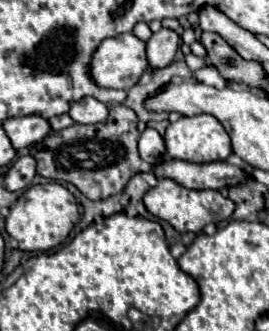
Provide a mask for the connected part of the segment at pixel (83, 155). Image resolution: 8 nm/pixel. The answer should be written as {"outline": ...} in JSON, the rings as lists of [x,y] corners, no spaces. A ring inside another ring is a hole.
{"outline":[[[111,103],[105,123],[79,125],[73,123],[67,129],[49,133],[43,141],[29,147],[29,155],[37,161],[37,175],[55,183],[73,183],[89,199],[105,199],[125,189],[125,183],[139,173],[141,157],[137,151],[139,129],[133,109]]]}

